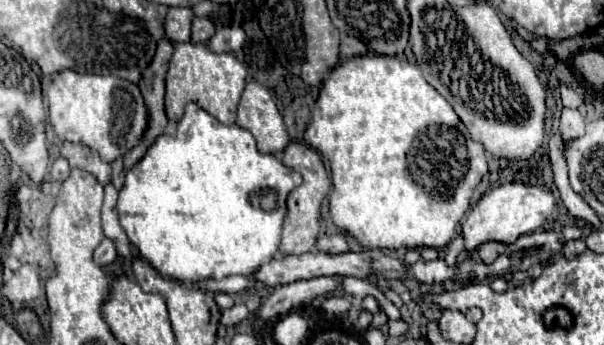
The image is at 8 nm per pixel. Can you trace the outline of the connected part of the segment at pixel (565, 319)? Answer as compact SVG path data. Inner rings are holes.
M552 307L552 309L548 309L548 311L544 313L544 323L546 323L548 327L558 325L558 327L570 329L570 327L572 327L572 315L570 315L570 311L564 309L564 307Z

